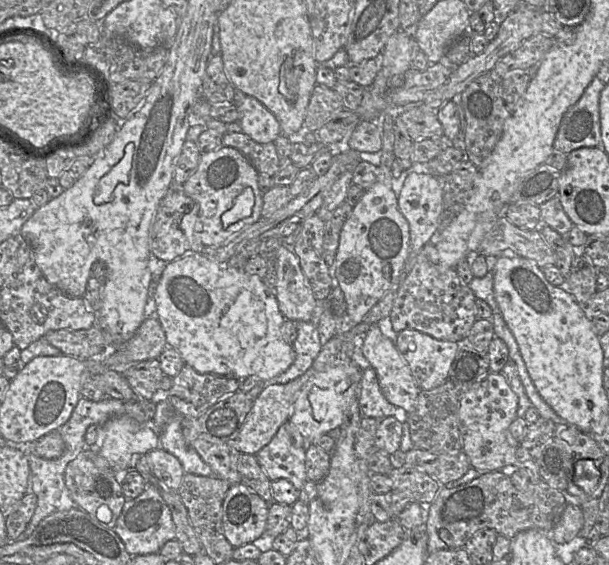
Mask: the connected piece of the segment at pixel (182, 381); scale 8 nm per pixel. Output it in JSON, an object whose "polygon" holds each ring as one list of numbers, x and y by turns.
{"polygon":[[184,364,179,374,171,380,167,401,180,416,196,419,240,386,236,378,202,374,188,364]]}

